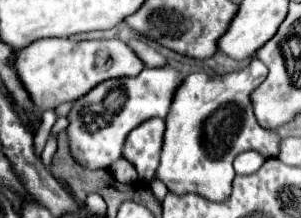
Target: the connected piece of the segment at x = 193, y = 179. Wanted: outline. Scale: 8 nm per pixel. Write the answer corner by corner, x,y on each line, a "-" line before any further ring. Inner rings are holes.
253,57
243,71
237,71
225,77
211,79
205,73
193,73
183,79
179,89
175,91
169,113
165,117
163,147
159,155
159,167
155,171
155,177
165,183
169,193
175,193
175,195
199,193
209,201
227,201
227,197
231,195
231,181
235,177
231,163
239,153
253,149
260,151
266,159
278,156
281,137
274,132
264,130
258,124
253,115
253,107
249,103
249,93
257,85
261,85
265,77
267,77
267,67
257,57

